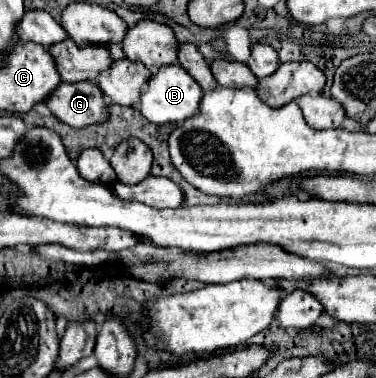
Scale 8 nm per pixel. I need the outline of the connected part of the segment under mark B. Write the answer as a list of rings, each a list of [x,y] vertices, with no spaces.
[[[168,64],[148,78],[148,90],[140,94],[138,110],[140,114],[144,114],[144,118],[148,118],[154,124],[168,124],[168,122],[182,124],[186,118],[196,114],[200,98],[202,88],[198,86],[198,82],[194,82],[194,78],[180,64]]]

